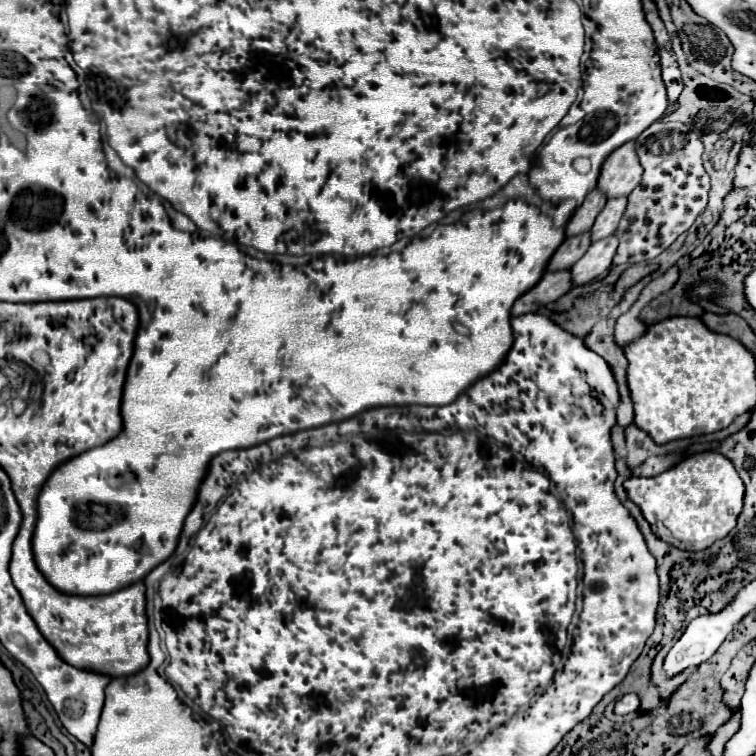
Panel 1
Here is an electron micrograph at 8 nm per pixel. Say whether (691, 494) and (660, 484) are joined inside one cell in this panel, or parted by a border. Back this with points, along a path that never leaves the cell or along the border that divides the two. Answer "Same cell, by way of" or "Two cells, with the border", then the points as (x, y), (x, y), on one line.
Same cell, by way of (681, 496)

